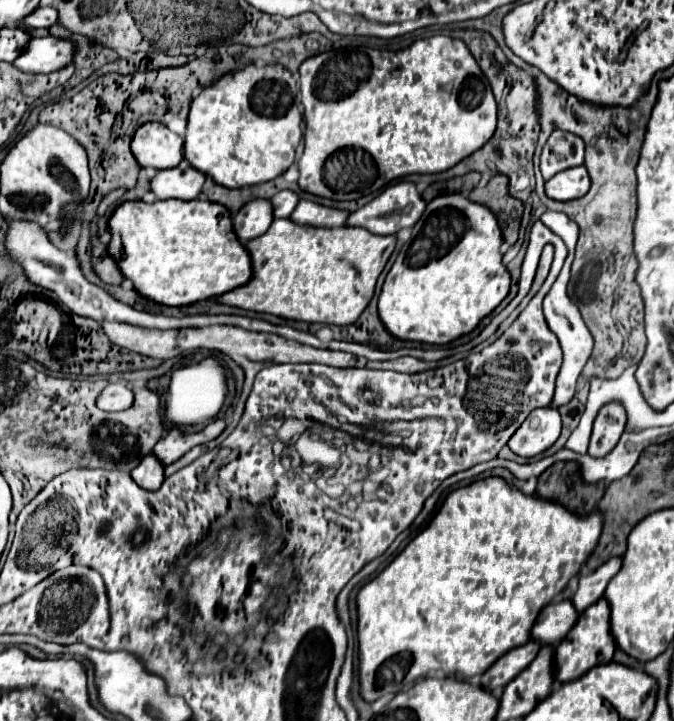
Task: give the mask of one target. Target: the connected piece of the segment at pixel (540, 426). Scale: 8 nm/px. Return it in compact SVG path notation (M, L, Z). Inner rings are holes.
M547 406L541 410L533 410L525 420L525 426L517 430L517 434L507 442L507 446L525 458L537 456L545 452L561 434L561 416L555 408Z

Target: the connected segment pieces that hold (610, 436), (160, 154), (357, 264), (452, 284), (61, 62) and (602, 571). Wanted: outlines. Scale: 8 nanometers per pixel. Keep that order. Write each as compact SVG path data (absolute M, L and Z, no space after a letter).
M609 402L603 406L593 422L593 434L589 442L589 454L599 458L615 448L615 442L621 438L625 430L625 410L621 410L621 402Z
M147 122L135 132L131 150L143 168L175 168L183 160L183 138L159 122Z
M275 218L273 226L261 238L245 242L253 262L253 278L245 286L223 294L219 302L245 310L269 312L287 320L347 326L361 316L361 312L373 298L375 282L383 272L387 260L391 258L395 244L397 244L397 234L379 236L359 226L345 224L339 228L323 228L323 226L303 226L293 222L291 218Z
M465 192L433 198L427 204L425 214L415 222L409 244L401 248L385 278L379 296L379 316L387 330L401 340L419 340L429 344L447 344L463 334L469 334L509 294L511 274L503 264L501 246L503 234L499 222L487 206L469 202Z
M45 36L45 38L31 38L13 64L23 72L47 74L67 66L71 58L73 58L73 44L69 40Z
M611 558L609 562L599 566L593 574L579 578L579 588L573 596L573 604L575 604L577 612L585 610L585 606L591 606L593 602L597 602L597 598L601 598L605 594L607 584L617 574L617 570L621 570L621 562L623 562L623 558Z

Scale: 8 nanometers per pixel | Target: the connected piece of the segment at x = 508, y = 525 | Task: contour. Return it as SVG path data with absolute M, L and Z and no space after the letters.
M499 476L481 478L469 486L463 486L451 492L445 498L443 506L433 516L433 520L407 544L407 548L379 576L367 582L357 596L361 696L367 702L375 702L383 694L397 694L397 692L409 690L419 676L425 676L427 672L433 672L433 670L443 670L445 674L461 672L465 678L475 678L475 676L481 676L505 652L529 642L529 626L533 626L533 618L537 618L537 610L545 608L551 600L561 596L569 580L581 572L581 566L589 560L589 556L593 554L601 538L601 526L603 526L603 514L599 510L593 510L591 514L585 514L585 516L577 516L555 500L545 500L535 494L523 494L521 490L513 490L509 482Z

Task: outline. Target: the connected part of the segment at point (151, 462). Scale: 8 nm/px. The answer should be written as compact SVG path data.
M155 454L145 456L137 468L131 470L133 480L145 488L145 490L157 490L165 478L165 466L159 462L159 458Z

